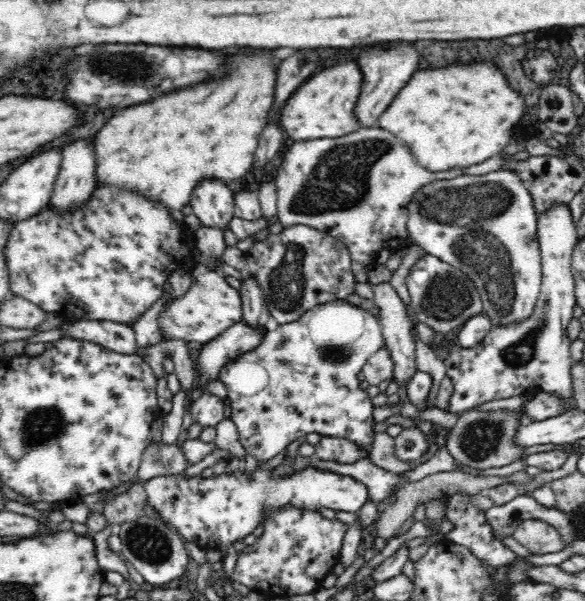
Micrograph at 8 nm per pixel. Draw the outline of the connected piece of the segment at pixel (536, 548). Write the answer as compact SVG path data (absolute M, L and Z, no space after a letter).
M526 519L511 531L511 537L531 554L555 553L564 548L567 540L553 525L539 519Z

